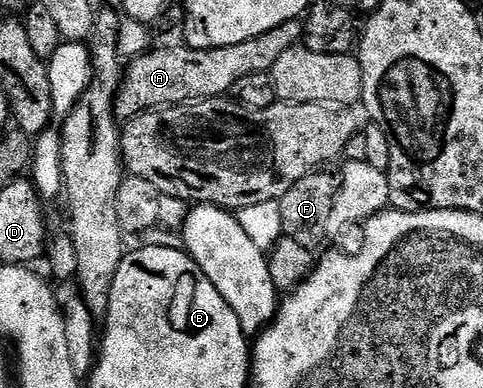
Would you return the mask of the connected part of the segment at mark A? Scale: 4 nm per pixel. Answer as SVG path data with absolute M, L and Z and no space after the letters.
M302 18L290 19L277 29L269 29L269 33L261 33L261 37L253 37L249 41L241 41L241 45L229 45L217 49L201 49L195 51L186 45L167 47L164 51L152 49L144 55L126 64L119 91L115 94L115 113L120 120L135 119L147 111L158 111L161 107L177 107L185 103L198 103L201 99L218 99L226 96L237 81L250 75L262 75L270 72L273 66L287 50L300 46L303 41Z

